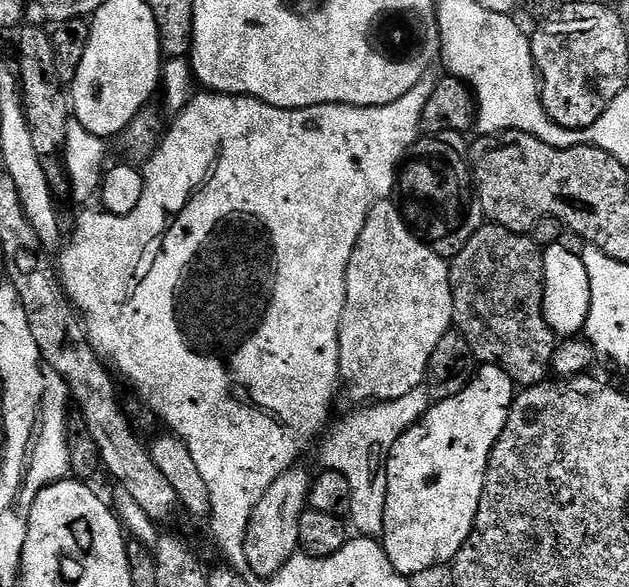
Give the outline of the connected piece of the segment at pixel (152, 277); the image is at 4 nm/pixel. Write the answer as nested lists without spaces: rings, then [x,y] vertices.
[[[426,77],[411,89],[411,93],[403,93],[399,101],[391,105],[382,107],[352,107],[342,103],[324,103],[314,107],[304,107],[303,109],[279,109],[275,105],[267,105],[263,101],[253,99],[249,95],[219,95],[216,93],[201,93],[205,95],[194,94],[184,111],[176,112],[173,124],[168,124],[167,130],[162,134],[157,151],[154,152],[143,167],[145,184],[143,185],[143,195],[139,203],[131,213],[126,216],[113,216],[104,210],[85,211],[77,219],[77,224],[73,227],[73,236],[68,236],[67,242],[60,248],[61,263],[59,259],[59,278],[62,287],[65,288],[65,294],[78,312],[83,316],[85,331],[89,335],[89,343],[93,346],[94,351],[101,356],[102,360],[108,361],[114,368],[118,367],[123,374],[129,378],[129,383],[135,390],[141,394],[141,399],[149,403],[153,411],[165,411],[165,419],[173,423],[171,427],[172,434],[178,439],[184,441],[187,449],[191,449],[191,457],[195,461],[195,466],[199,468],[199,474],[203,476],[203,481],[207,481],[207,493],[211,493],[211,515],[208,516],[207,524],[213,530],[213,539],[217,542],[217,547],[226,555],[228,562],[233,565],[241,565],[245,562],[244,557],[244,539],[247,537],[248,521],[259,497],[271,489],[271,485],[277,480],[288,467],[294,466],[301,455],[301,450],[316,437],[321,431],[321,426],[329,419],[329,410],[333,407],[333,394],[339,391],[339,372],[337,362],[339,361],[339,325],[343,317],[343,305],[347,297],[347,265],[351,261],[351,253],[355,253],[355,245],[359,241],[359,233],[363,233],[363,225],[369,216],[369,210],[377,203],[386,202],[389,195],[395,191],[395,184],[399,179],[399,164],[405,158],[405,152],[409,150],[412,143],[417,142],[419,132],[421,131],[421,114],[423,108],[427,105],[427,97],[431,97],[435,86],[434,80]]]

